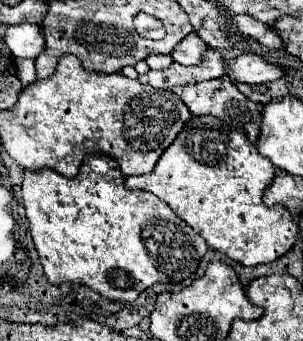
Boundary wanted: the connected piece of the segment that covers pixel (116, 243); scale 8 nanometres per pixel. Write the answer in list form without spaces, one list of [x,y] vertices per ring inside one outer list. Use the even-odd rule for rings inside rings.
[[[102,153],[98,155],[90,155],[84,159],[80,171],[76,177],[68,179],[52,169],[40,169],[40,171],[24,171],[24,181],[22,181],[22,201],[24,201],[24,209],[26,209],[26,219],[30,223],[30,231],[32,231],[32,239],[36,243],[42,267],[44,267],[44,275],[48,277],[50,283],[80,283],[86,285],[94,291],[98,291],[102,297],[112,299],[112,301],[122,301],[122,303],[130,303],[134,301],[146,287],[152,287],[154,283],[180,283],[188,277],[194,275],[198,261],[202,259],[202,255],[208,251],[208,245],[202,237],[198,237],[198,233],[194,233],[194,229],[190,229],[164,201],[160,201],[156,195],[146,193],[146,191],[130,191],[124,187],[124,175],[118,167],[118,163]]]

